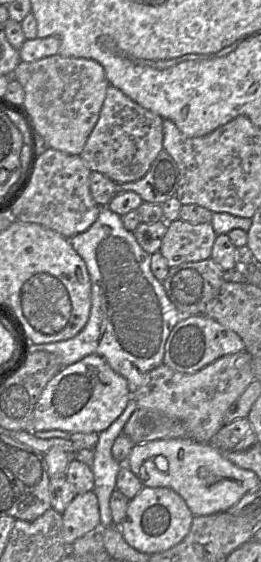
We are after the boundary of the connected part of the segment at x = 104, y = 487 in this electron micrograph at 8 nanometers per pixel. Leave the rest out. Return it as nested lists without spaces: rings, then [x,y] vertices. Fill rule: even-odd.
[[[131,397],[123,413],[107,429],[99,433],[97,444],[93,449],[94,487],[92,491],[98,499],[101,528],[114,524],[109,502],[112,492],[116,489],[117,475],[122,466],[113,458],[112,446],[116,438],[122,434],[125,424],[137,408],[135,399]]]

